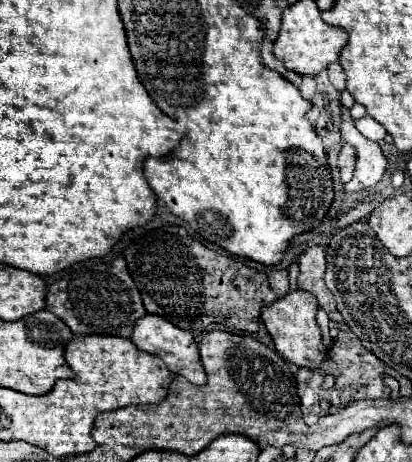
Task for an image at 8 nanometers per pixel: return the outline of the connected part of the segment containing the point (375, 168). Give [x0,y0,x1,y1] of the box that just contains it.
[340,109,386,193]

